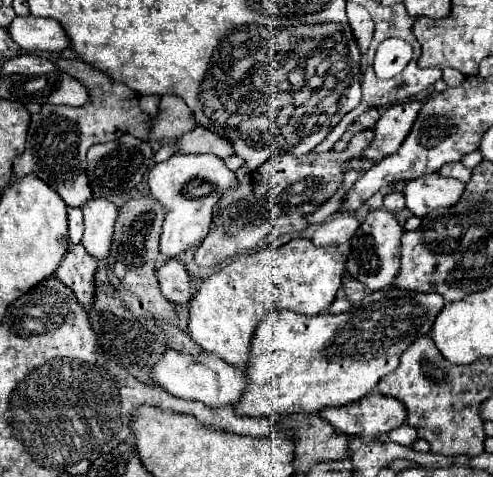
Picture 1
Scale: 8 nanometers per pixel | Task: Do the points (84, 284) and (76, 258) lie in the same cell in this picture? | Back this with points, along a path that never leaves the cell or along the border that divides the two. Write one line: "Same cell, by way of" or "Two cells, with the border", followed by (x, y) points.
Same cell, by way of (80, 285), (72, 269)

